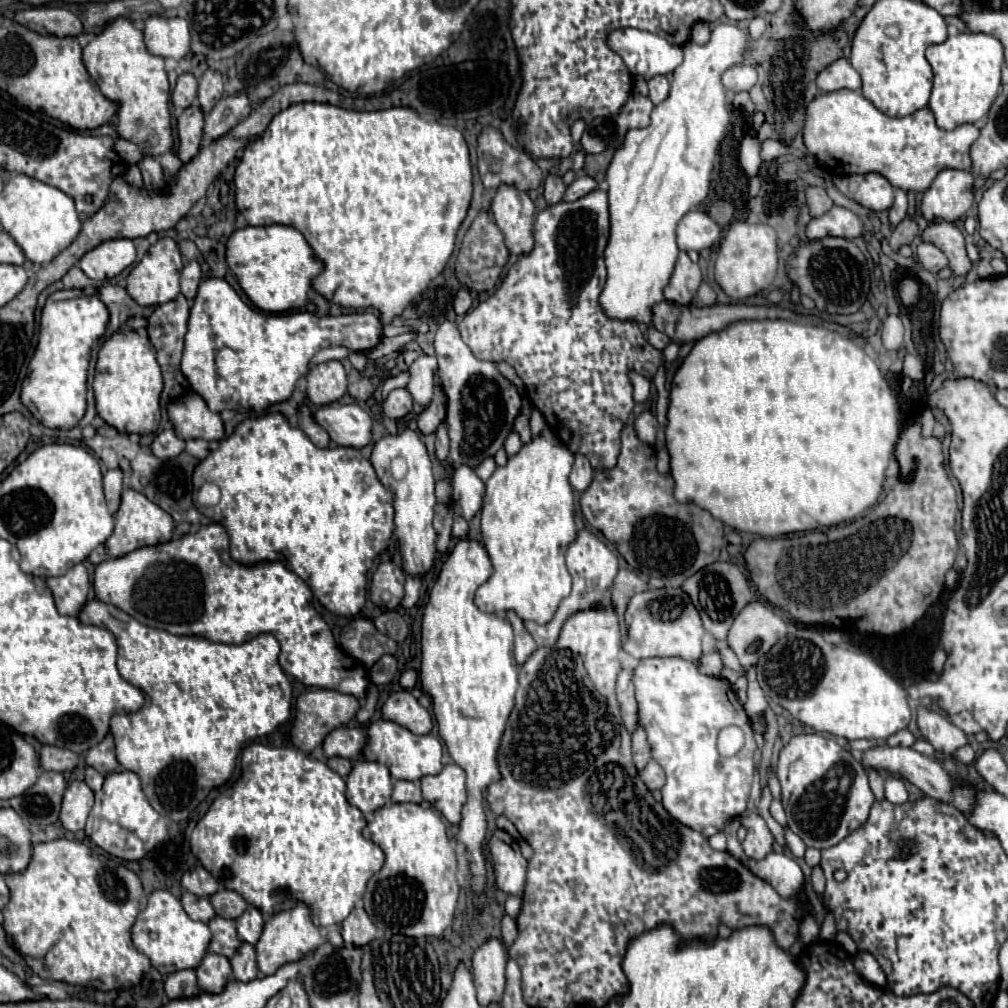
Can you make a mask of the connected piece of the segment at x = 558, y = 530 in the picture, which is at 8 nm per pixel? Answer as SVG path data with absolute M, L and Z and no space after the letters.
M544 430L530 444L524 444L516 456L508 458L506 466L498 466L486 482L486 496L482 506L482 542L494 566L494 574L476 590L474 604L482 612L496 614L512 610L522 620L546 624L554 618L560 600L570 594L572 582L566 570L564 552L576 534L574 496L568 482L572 464L574 454L566 446L558 444L550 430Z

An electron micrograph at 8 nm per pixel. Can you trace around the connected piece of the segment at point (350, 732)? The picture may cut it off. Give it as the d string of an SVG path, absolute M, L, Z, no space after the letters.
M336 728L324 738L324 754L328 758L340 756L340 758L358 758L362 752L362 746L366 742L364 728Z

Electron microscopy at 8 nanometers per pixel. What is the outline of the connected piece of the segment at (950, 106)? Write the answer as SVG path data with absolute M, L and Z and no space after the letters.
M946 23L946 24L947 24L947 32L948 32L948 37L949 37L949 36L950 36L950 38L948 38L948 40L946 40L946 42L942 42L942 44L936 44L936 46L930 46L930 48L928 48L928 50L926 50L926 60L928 60L928 64L930 64L930 66L932 66L932 72L934 72L934 78L932 78L932 84L934 84L934 86L932 86L932 96L930 96L930 102L928 102L928 108L930 108L930 110L932 110L932 114L934 114L934 118L936 118L936 124L938 124L938 126L940 126L940 128L942 128L942 130L954 130L954 128L956 128L956 126L960 126L960 124L966 124L966 122L970 122L970 124L972 124L972 122L976 122L976 120L980 120L980 118L982 118L982 116L984 116L984 114L986 114L986 112L988 112L988 110L990 110L990 106L992 106L992 102L994 102L994 98L996 98L996 96L998 96L998 92L1000 92L1000 70L1001 70L1001 72L1002 72L1002 68L1003 68L1003 67L1005 67L1005 66L1006 66L1006 62L1004 62L1004 48L1002 48L1002 44L1000 44L1000 40L998 40L998 38L994 38L994 36L990 36L990 34L982 34L982 32L978 32L978 34L972 34L972 32L970 32L970 30L968 30L968 31L967 31L967 32L958 32L958 33L960 33L960 34L956 34L956 36L954 36L954 35L951 35L951 33L949 33L949 31L948 31L948 27L949 27L949 24L948 24L948 23Z

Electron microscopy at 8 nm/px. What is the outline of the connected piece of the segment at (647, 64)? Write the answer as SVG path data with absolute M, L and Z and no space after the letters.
M618 28L618 30L608 32L606 40L608 40L610 50L614 50L616 54L622 56L628 70L632 74L644 76L646 80L652 78L652 76L658 76L658 74L666 76L666 74L674 72L674 68L680 66L680 62L682 62L682 50L678 46L670 44L666 38L656 36L652 32L644 32L644 30L638 30L638 28Z

